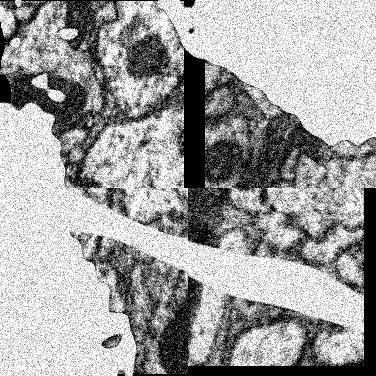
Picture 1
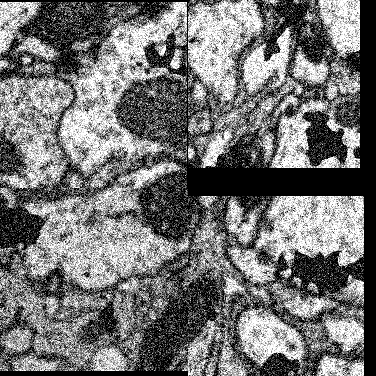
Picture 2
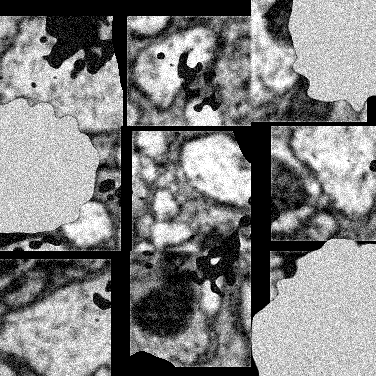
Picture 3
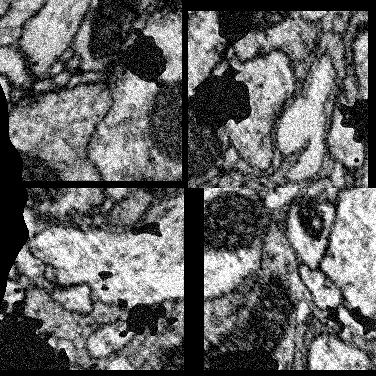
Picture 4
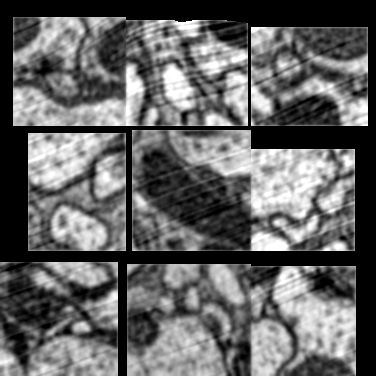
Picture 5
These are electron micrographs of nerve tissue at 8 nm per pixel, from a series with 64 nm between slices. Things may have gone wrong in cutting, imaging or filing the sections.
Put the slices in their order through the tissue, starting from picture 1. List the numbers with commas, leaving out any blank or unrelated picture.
1, 3, 5, 4, 2

